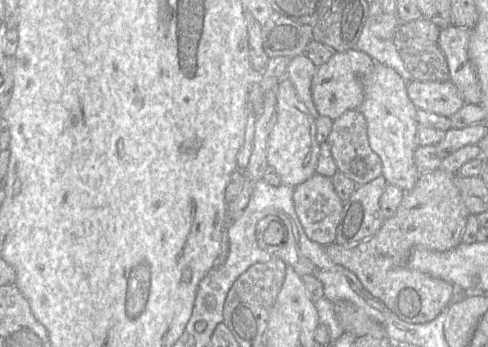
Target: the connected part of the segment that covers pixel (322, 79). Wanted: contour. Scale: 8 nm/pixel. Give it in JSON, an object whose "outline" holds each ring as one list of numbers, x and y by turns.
{"outline":[[353,48,334,52,327,62,317,67,311,83,311,93,319,115,335,120,348,110,358,110,364,100,374,63,367,53]]}

